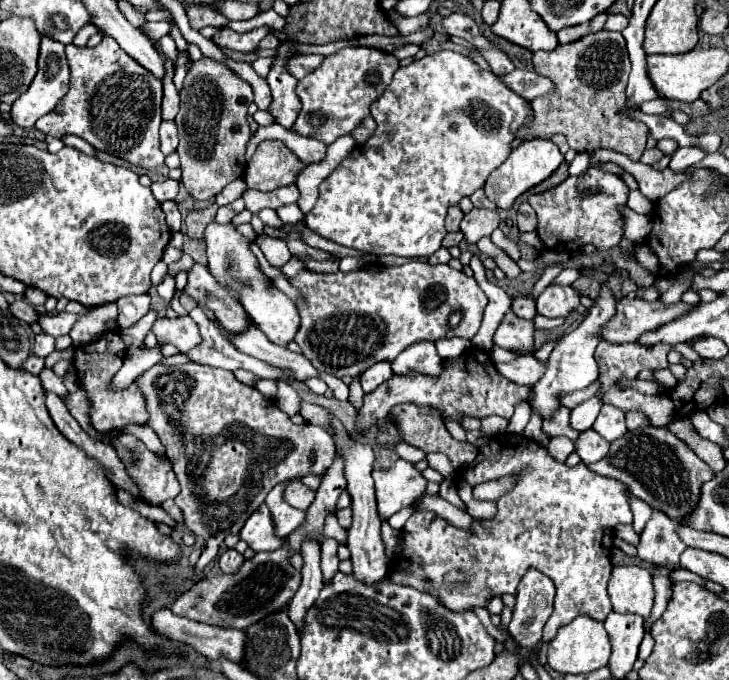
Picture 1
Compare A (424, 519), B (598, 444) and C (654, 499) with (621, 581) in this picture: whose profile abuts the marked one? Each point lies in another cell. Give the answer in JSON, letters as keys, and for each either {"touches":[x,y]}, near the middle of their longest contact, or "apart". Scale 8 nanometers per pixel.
{"A":{"touches":[607,590]},"B":"apart","C":"apart"}

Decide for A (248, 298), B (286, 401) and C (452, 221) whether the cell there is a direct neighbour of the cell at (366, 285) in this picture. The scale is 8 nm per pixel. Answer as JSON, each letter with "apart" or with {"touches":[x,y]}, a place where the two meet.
{"A":{"touches":[299,319]},"B":"apart","C":"apart"}

